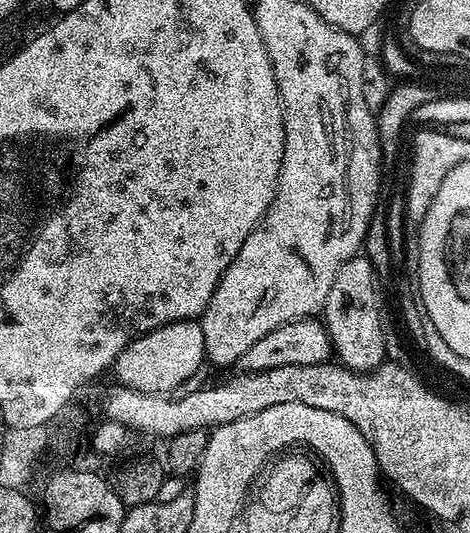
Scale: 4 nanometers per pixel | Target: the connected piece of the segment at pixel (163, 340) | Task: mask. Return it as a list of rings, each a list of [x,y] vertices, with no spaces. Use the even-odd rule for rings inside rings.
[[[198,319],[178,320],[163,324],[152,332],[136,335],[125,350],[115,359],[113,373],[120,385],[135,388],[138,392],[171,394],[178,384],[183,384],[199,367],[204,367],[205,334]]]

